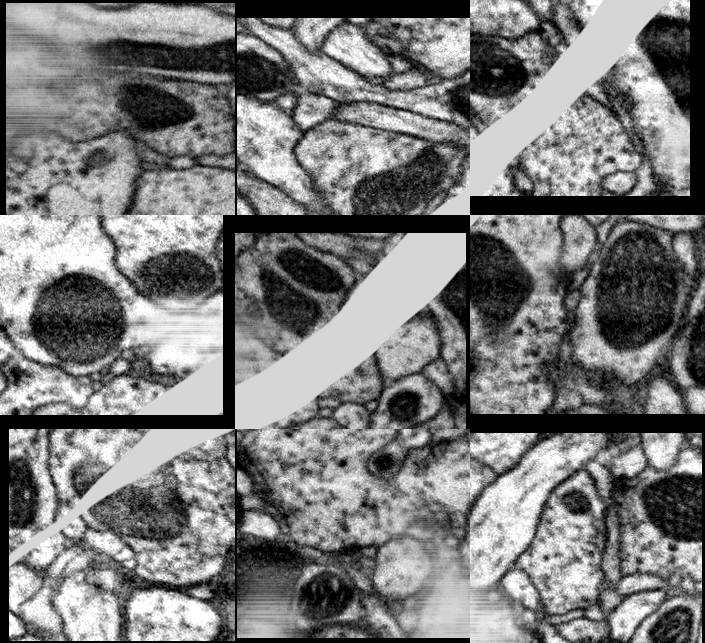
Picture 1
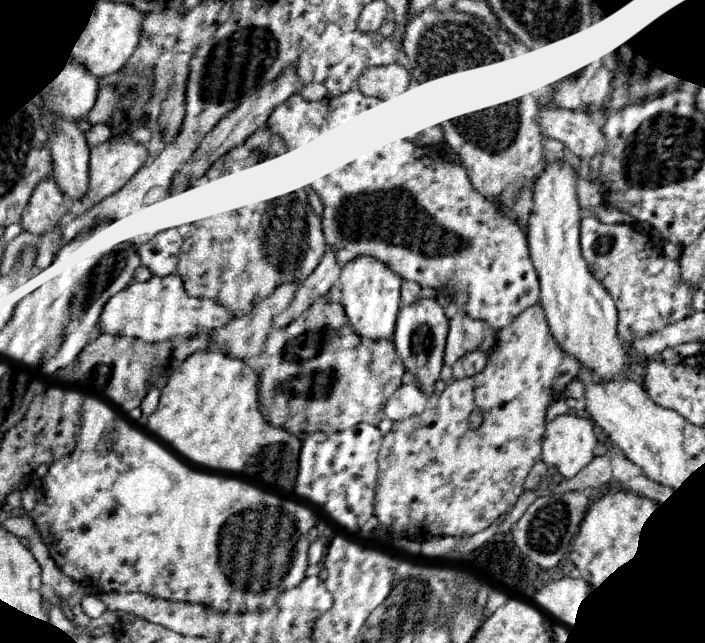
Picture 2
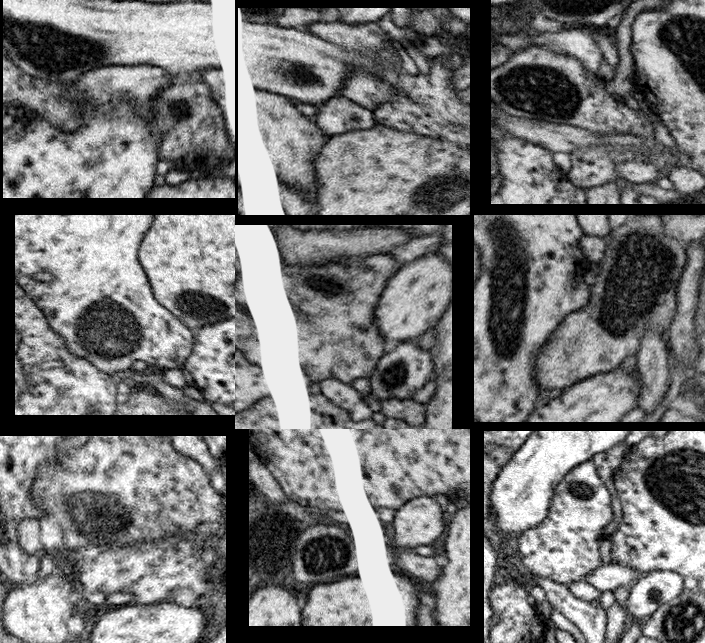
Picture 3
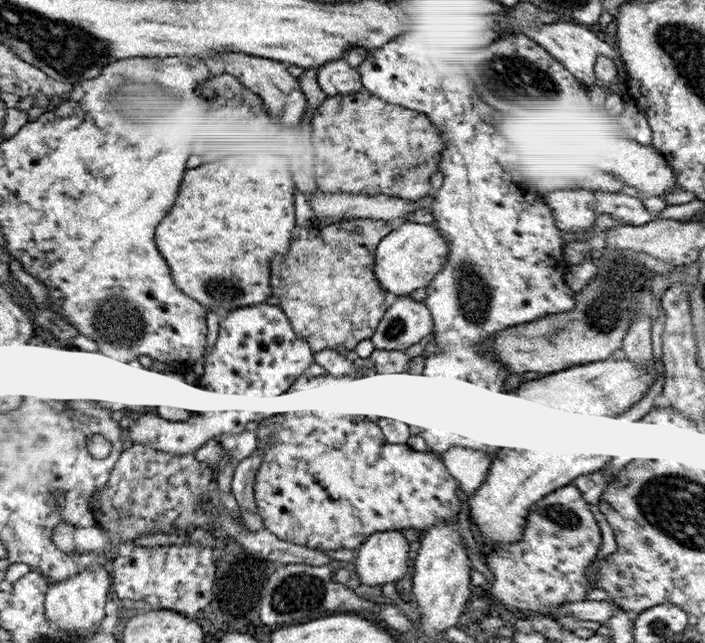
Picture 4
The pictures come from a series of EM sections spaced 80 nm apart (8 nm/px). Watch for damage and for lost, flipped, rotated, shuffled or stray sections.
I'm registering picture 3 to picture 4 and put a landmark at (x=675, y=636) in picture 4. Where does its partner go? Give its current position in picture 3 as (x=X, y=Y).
(x=672, y=604)

